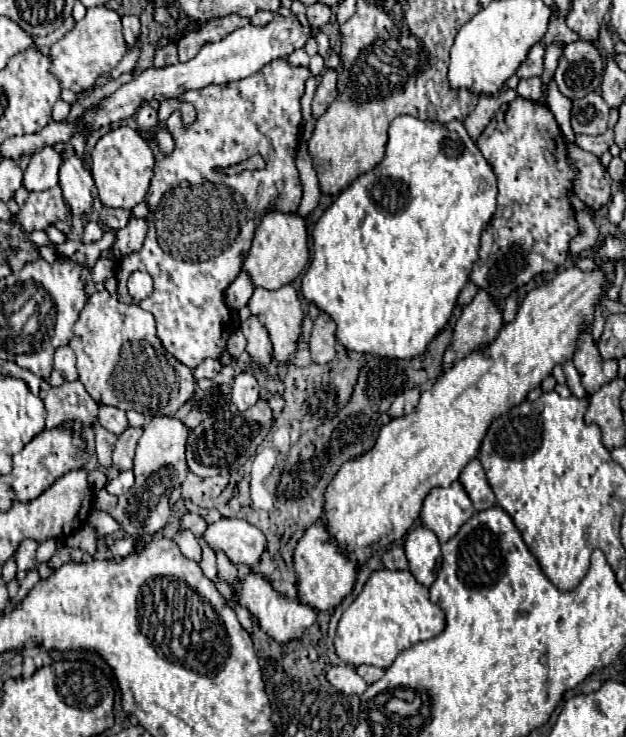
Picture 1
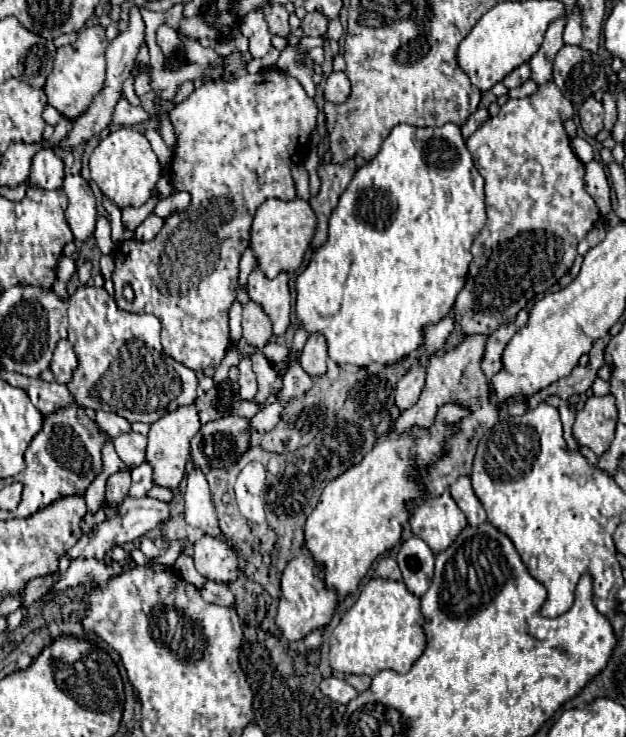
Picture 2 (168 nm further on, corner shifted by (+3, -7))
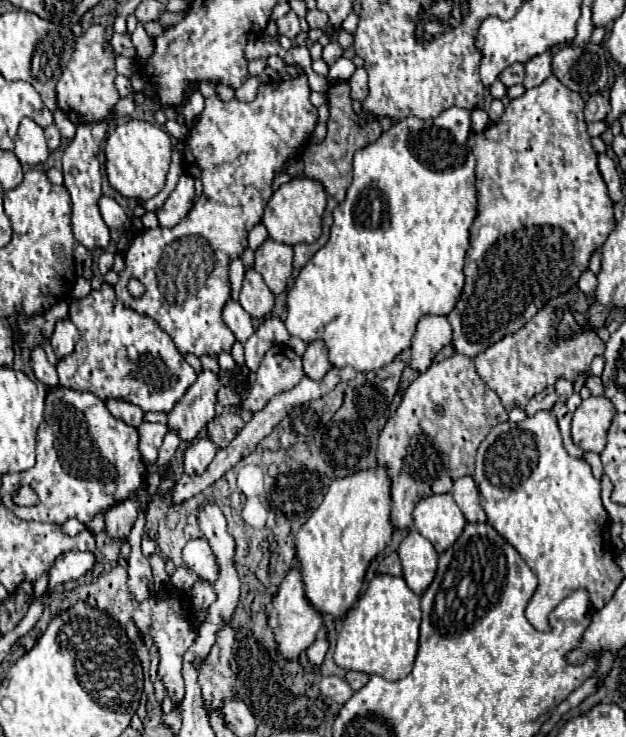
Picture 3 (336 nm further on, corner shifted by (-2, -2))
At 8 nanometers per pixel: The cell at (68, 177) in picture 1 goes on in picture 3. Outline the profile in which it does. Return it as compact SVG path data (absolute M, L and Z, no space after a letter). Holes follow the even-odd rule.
M107 121L77 125L77 135L63 153L63 185L69 191L73 205L73 215L71 215L73 235L89 251L105 249L111 241L109 227L105 225L101 213L97 213L97 197L101 197L101 163L97 159L97 153L101 141L105 139L105 133L107 133Z

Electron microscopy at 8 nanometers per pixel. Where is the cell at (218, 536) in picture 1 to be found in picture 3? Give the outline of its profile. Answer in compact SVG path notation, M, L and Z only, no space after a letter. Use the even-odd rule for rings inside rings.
M205 537L189 541L183 547L181 555L183 555L187 569L195 571L203 581L213 583L217 579L217 561L215 561L213 551L209 549L209 543L205 541Z

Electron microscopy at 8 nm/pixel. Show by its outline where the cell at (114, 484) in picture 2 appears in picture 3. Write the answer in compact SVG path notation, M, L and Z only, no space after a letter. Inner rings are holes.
M137 499L123 501L105 513L105 531L111 539L127 539L137 521Z

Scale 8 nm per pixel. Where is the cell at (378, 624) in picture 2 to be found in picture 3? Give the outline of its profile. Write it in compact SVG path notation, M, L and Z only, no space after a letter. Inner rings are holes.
M377 575L367 591L359 597L357 605L343 619L343 627L337 635L335 663L343 669L361 671L367 675L381 675L387 681L403 679L411 673L417 655L421 607L419 595L415 595L403 577Z

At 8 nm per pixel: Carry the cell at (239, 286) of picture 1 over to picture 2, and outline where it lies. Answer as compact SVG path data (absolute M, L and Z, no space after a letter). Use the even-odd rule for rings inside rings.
M248 248L248 250L242 254L242 260L240 260L240 278L238 278L238 284L240 284L242 290L246 288L248 276L250 276L250 272L254 270L254 266L256 266L256 258L252 256L252 250Z

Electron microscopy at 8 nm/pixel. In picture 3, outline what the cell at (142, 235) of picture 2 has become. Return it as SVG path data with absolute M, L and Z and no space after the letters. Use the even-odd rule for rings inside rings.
M181 175L175 191L171 197L165 201L165 205L157 211L159 225L161 227L173 227L181 219L187 217L187 213L193 207L193 197L195 197L195 187L193 187L193 177L191 175Z

